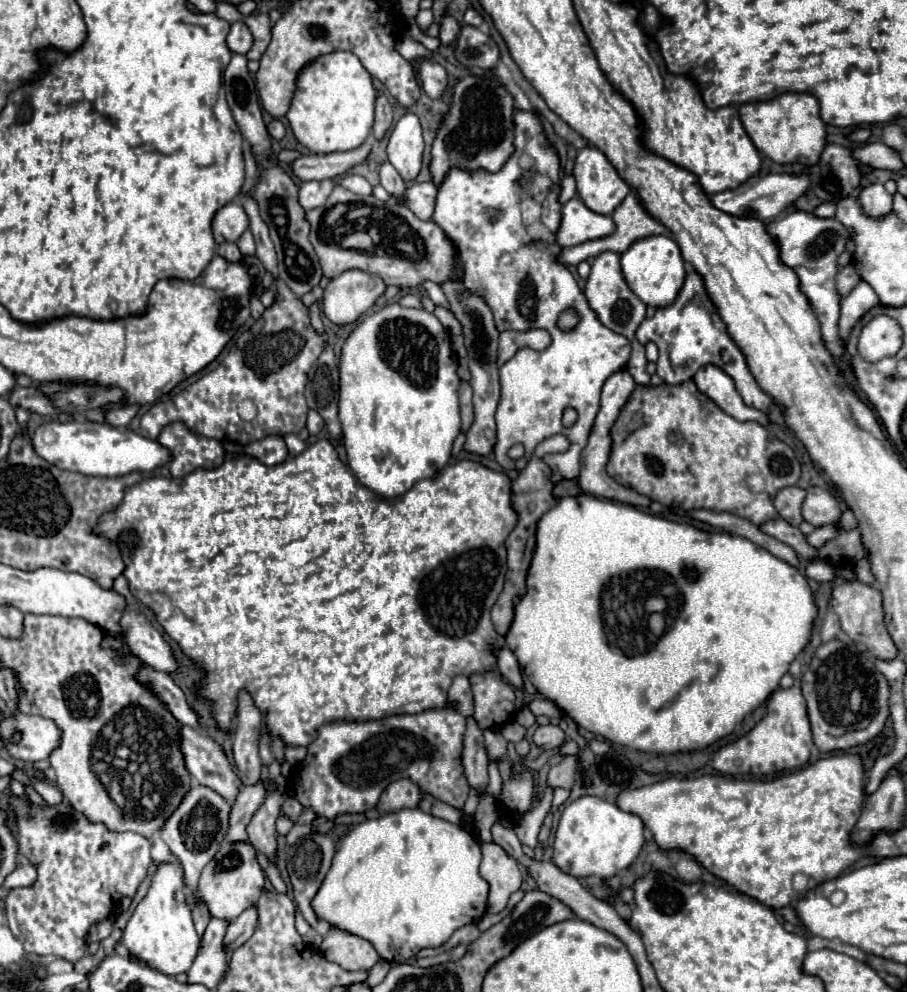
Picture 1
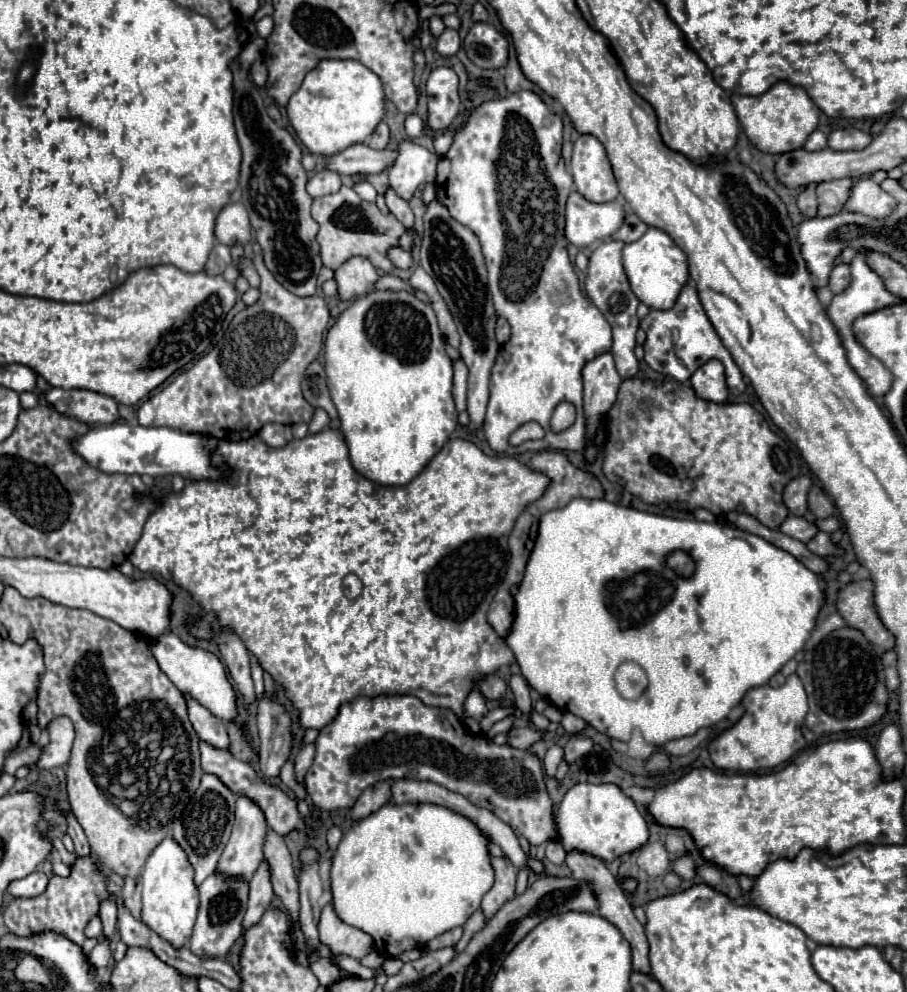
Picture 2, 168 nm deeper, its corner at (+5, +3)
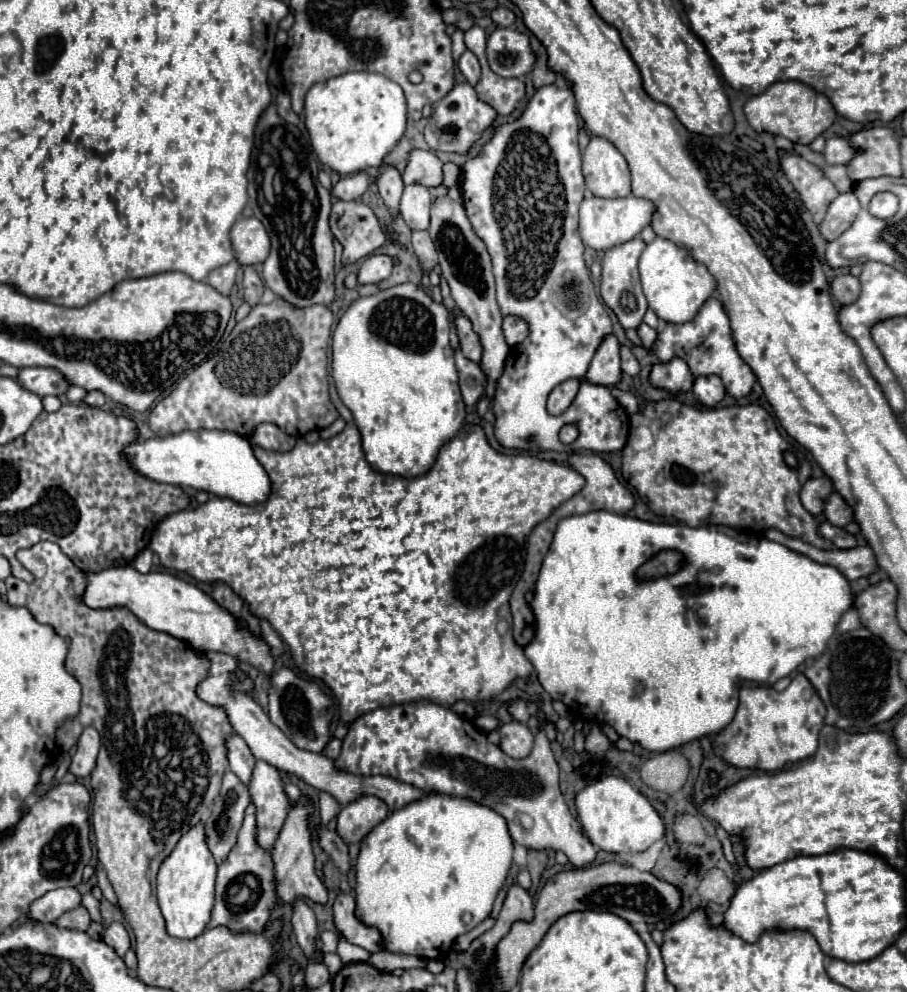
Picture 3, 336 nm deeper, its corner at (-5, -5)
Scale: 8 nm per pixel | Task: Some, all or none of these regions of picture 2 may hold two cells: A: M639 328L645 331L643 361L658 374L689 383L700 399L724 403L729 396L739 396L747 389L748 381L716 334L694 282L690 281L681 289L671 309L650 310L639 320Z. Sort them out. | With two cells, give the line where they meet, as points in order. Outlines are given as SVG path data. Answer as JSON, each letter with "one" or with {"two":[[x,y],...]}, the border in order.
{"A":{"two":[[688,382],[689,377],[704,362],[717,359],[723,367],[725,384],[730,395]]}}

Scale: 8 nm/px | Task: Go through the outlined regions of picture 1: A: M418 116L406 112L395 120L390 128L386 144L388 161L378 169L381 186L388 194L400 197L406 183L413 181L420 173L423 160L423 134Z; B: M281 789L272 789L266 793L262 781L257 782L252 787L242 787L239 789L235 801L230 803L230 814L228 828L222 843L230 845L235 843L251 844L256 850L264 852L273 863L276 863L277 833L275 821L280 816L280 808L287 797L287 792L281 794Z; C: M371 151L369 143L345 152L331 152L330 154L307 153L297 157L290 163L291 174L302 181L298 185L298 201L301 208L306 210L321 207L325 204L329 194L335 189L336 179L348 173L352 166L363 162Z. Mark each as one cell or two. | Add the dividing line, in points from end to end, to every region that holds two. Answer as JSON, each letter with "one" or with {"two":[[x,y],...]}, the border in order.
{"A":{"two":[[388,160],[398,172],[406,182]]},"B":{"two":[[267,793],[265,799],[245,824],[245,831],[250,843]]},"C":{"two":[[334,180],[326,178],[302,181]]}}

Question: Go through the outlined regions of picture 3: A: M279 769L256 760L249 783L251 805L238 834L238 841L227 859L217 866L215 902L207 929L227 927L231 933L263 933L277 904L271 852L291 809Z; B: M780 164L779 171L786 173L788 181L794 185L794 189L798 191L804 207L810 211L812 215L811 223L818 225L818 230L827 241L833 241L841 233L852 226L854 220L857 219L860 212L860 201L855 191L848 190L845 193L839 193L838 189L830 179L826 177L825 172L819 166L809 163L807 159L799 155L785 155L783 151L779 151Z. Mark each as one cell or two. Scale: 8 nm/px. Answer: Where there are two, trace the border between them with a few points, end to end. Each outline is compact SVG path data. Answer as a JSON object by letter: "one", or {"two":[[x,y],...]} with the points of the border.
{"A":{"two":[[251,804],[254,806],[254,839],[262,848],[270,852]]},"B":{"two":[[839,193],[829,203],[825,215],[818,225]]}}

